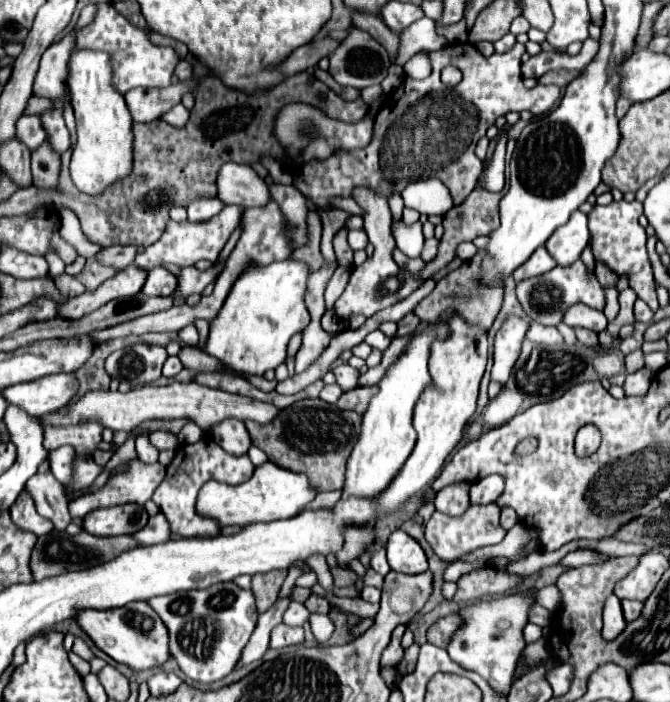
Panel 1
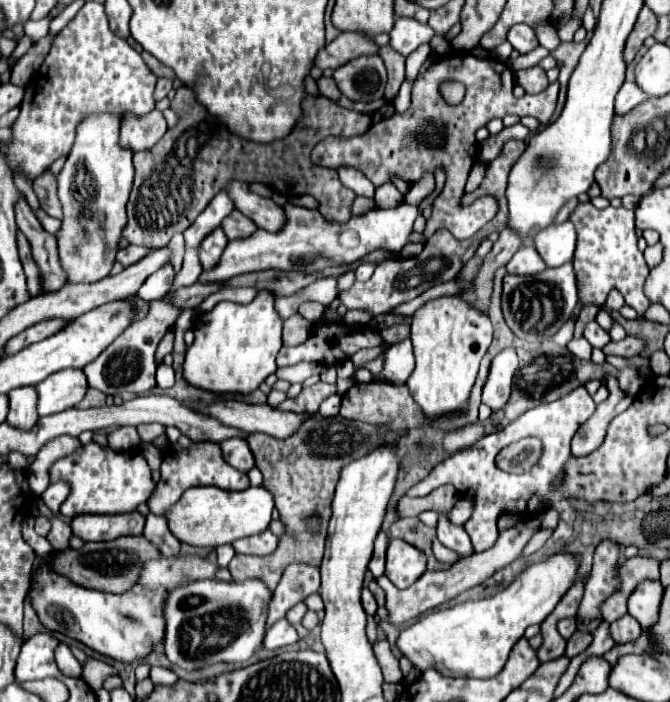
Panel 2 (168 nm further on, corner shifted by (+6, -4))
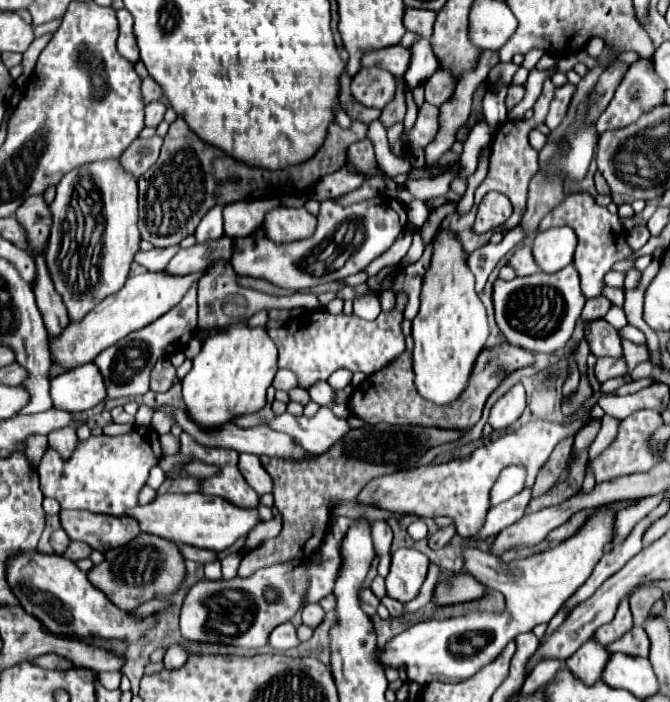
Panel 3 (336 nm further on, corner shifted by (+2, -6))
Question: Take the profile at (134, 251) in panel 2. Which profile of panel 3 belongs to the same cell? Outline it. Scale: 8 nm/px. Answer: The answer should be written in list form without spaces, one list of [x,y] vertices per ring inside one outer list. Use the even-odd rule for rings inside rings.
[[[168,246],[168,248],[152,248],[148,252],[138,252],[138,256],[134,258],[138,264],[142,264],[146,270],[150,272],[156,272],[156,270],[162,270],[166,268],[166,264],[172,260],[172,256],[180,250],[180,246]]]

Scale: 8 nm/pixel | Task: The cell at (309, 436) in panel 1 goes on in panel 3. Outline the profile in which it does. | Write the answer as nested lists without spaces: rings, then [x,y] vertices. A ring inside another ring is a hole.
[[[368,424],[364,428],[352,430],[334,444],[334,448],[326,454],[320,454],[318,460],[294,464],[288,460],[278,460],[270,456],[262,456],[260,462],[264,470],[274,480],[274,502],[278,512],[284,518],[282,532],[260,544],[258,548],[246,552],[242,556],[238,576],[250,576],[260,568],[282,564],[292,558],[308,560],[322,544],[328,522],[332,516],[330,502],[352,502],[358,492],[372,480],[384,474],[394,474],[414,466],[430,448],[456,442],[462,438],[462,430],[444,430],[444,428],[426,428],[426,426],[392,426],[392,424]]]

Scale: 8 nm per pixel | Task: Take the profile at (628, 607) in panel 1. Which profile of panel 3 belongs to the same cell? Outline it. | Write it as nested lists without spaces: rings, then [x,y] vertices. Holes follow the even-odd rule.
[[[632,628],[626,636],[616,640],[614,644],[608,646],[608,652],[624,652],[630,656],[642,656],[646,658],[650,650],[650,640],[644,628]]]

